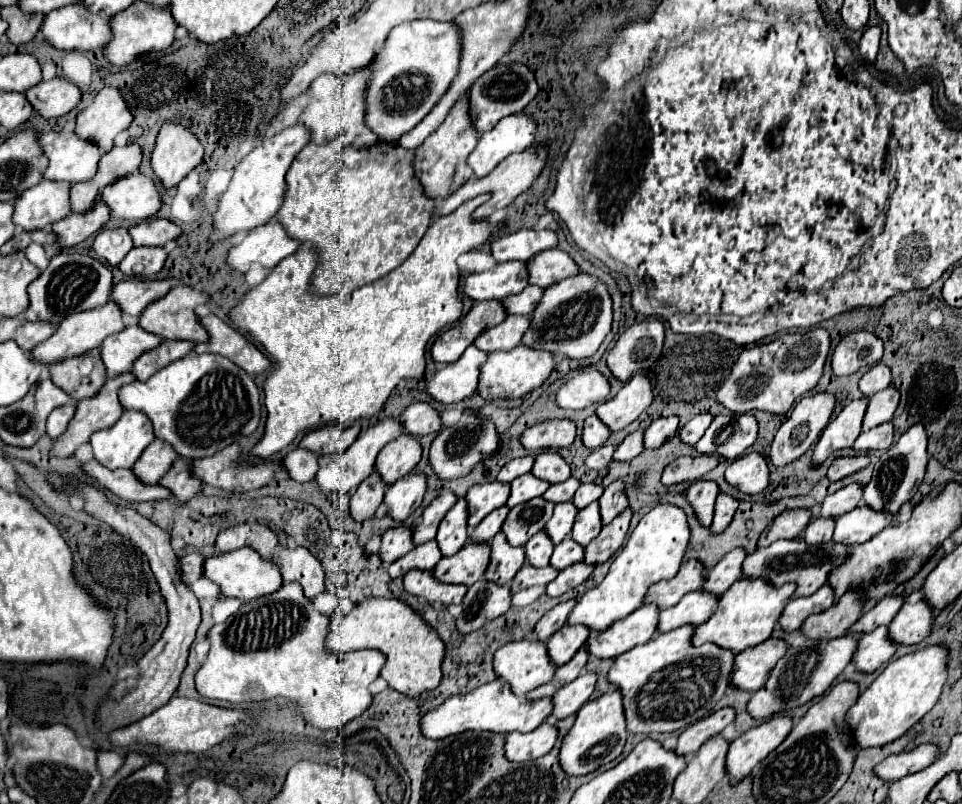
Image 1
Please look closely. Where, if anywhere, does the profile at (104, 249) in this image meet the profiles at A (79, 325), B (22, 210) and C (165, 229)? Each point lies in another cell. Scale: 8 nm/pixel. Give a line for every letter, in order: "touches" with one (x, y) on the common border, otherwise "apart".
A: apart
B: apart
C: touches (131, 236)

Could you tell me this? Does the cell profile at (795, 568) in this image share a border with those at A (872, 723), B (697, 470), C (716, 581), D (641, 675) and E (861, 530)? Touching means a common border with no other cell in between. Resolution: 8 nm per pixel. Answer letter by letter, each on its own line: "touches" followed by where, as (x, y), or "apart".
A: apart
B: apart
C: touches (743, 565)
D: apart
E: touches (842, 542)

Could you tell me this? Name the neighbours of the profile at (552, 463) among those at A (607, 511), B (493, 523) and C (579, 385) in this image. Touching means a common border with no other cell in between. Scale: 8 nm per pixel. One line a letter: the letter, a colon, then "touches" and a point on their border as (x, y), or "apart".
A: apart
B: apart
C: apart

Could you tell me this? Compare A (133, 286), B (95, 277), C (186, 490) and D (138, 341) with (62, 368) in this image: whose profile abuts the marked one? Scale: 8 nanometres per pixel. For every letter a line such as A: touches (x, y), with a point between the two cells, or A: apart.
A: apart
B: apart
C: apart
D: touches (103, 362)

